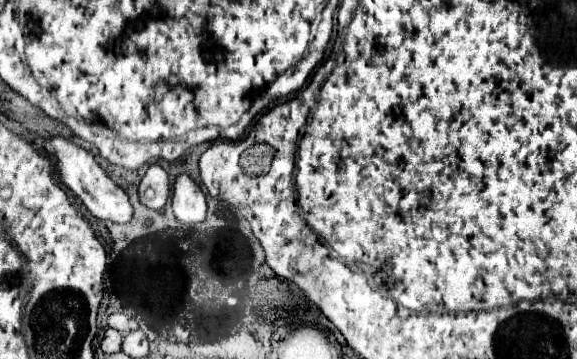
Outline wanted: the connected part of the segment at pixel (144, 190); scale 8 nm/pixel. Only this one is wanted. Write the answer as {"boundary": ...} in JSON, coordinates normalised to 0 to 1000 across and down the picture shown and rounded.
{"boundary":[[[262,460],[241,510],[241,554],[258,582],[279,582],[293,549],[293,487],[279,460]]]}

